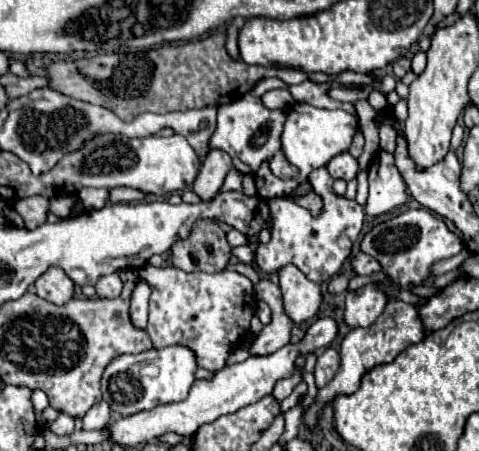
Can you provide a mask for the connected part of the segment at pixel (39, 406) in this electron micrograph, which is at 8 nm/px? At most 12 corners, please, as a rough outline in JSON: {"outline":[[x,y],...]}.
{"outline":[[43,390],[31,392],[35,412],[47,408],[47,394]]}

